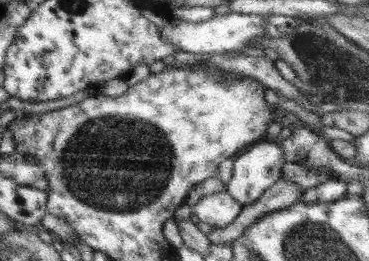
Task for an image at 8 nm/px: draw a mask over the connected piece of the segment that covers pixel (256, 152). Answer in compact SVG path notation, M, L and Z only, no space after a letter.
M262 141L251 144L234 157L233 175L225 190L247 207L281 178L285 163L281 146Z

